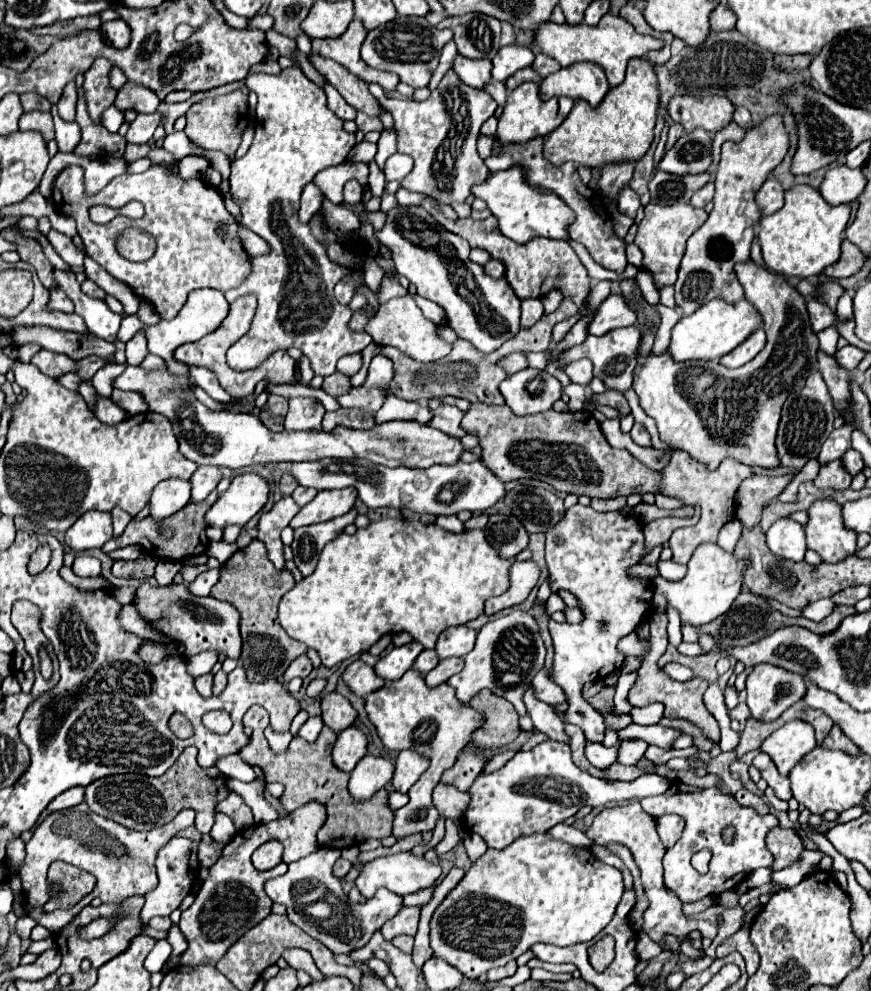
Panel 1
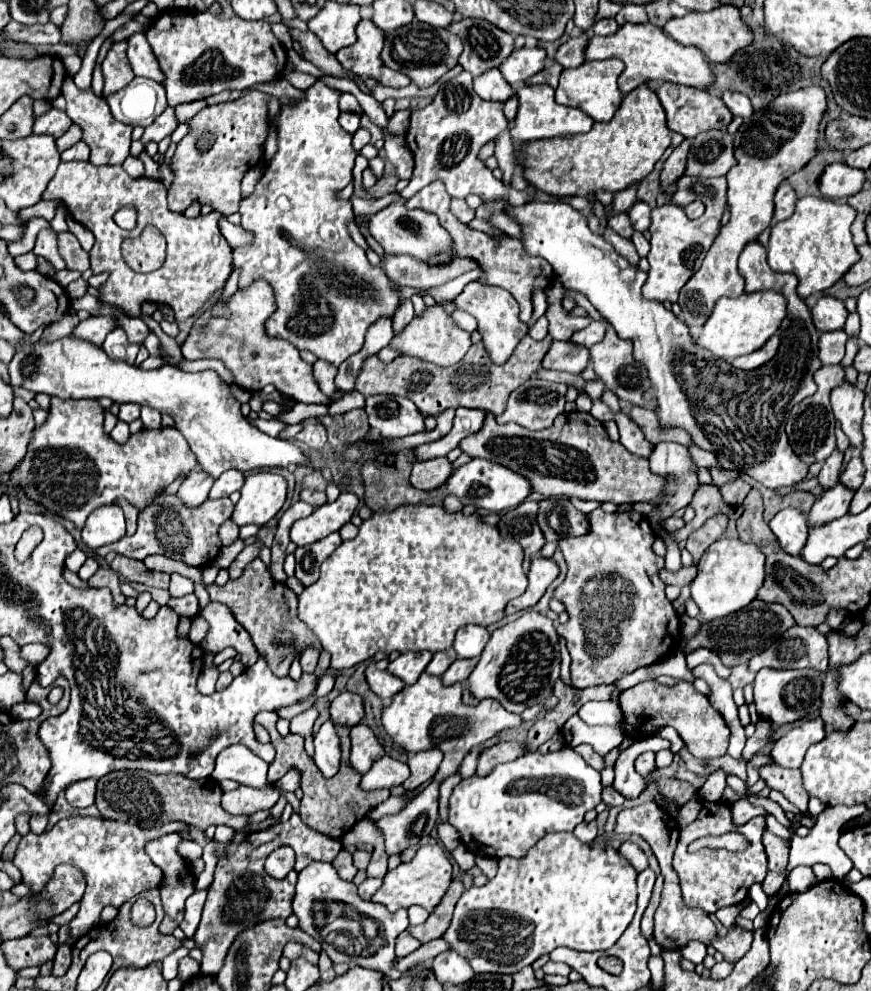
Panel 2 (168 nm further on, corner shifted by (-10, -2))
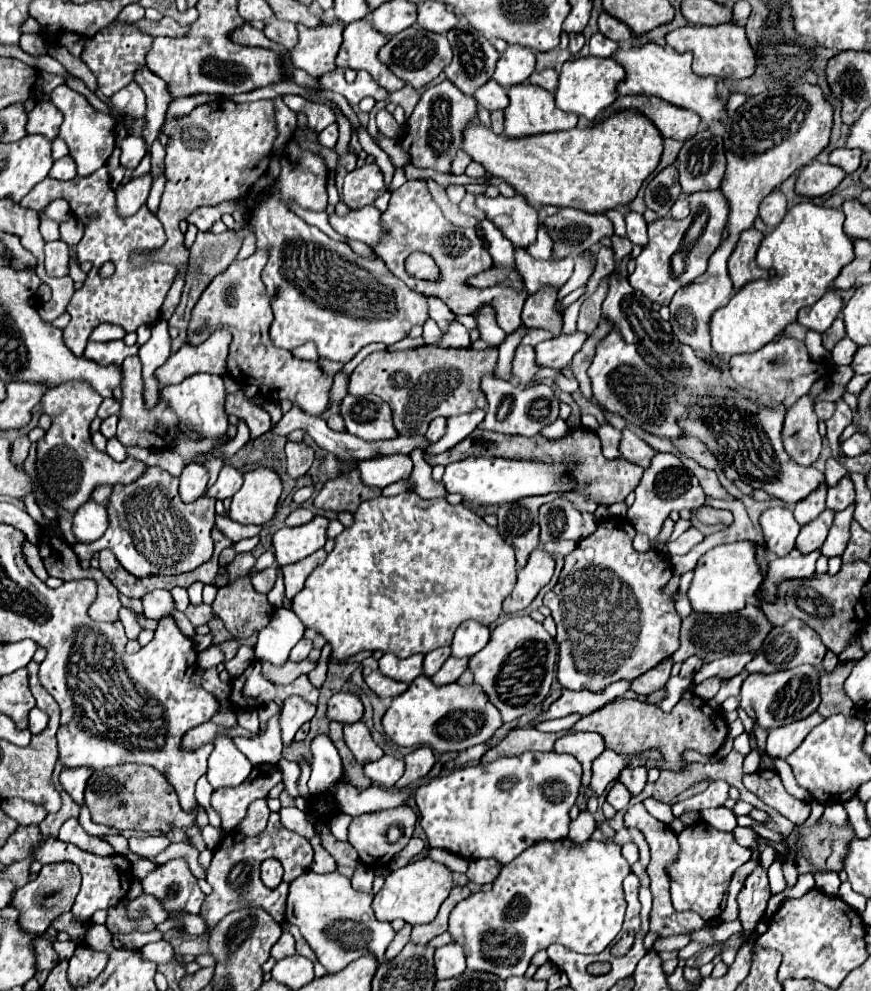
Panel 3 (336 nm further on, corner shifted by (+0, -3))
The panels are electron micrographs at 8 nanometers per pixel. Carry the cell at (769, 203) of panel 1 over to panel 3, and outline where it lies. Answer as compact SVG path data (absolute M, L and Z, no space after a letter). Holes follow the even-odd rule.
M779 191L769 193L769 197L763 199L763 203L761 203L761 207L759 207L759 217L761 217L763 223L765 223L767 227L771 227L771 229L775 229L775 227L783 221L785 213L787 213L787 199L785 199L785 195L779 193Z

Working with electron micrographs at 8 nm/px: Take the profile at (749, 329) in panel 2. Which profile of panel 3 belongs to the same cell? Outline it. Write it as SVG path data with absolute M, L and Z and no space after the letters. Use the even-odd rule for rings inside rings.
M799 203L791 207L785 215L785 219L775 227L773 233L769 233L757 251L757 265L763 269L775 269L775 275L767 280L755 280L749 282L731 297L729 305L719 309L711 319L711 339L713 339L713 351L719 355L739 355L739 353L753 353L761 349L763 345L771 343L783 329L797 321L797 311L801 307L813 305L819 301L831 281L837 277L837 273L855 259L853 253L853 241L843 231L845 213L839 209L819 207L813 203Z

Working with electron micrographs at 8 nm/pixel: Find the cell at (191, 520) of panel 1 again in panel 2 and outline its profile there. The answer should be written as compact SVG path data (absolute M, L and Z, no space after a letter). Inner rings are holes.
M163 492L157 494L153 500L155 502L151 506L139 512L139 526L133 536L123 536L115 544L97 548L97 554L107 556L109 552L117 552L135 560L145 560L151 554L165 554L191 566L211 564L221 550L221 542L217 536L219 526L233 514L233 502L229 498L219 498L207 500L197 508L187 508L177 500L177 496L163 496Z

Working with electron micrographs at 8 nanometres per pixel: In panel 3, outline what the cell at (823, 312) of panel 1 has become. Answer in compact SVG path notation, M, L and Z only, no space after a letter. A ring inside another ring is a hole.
M827 291L815 305L803 307L799 311L797 321L811 331L825 333L831 327L831 323L837 319L841 307L843 307L841 295L835 291Z

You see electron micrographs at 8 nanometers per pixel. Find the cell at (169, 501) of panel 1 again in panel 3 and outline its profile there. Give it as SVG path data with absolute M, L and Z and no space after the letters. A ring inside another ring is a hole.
M189 463L183 469L179 479L181 479L179 495L185 503L191 503L205 493L207 481L209 481L209 471L205 471L205 467L201 467L199 463Z

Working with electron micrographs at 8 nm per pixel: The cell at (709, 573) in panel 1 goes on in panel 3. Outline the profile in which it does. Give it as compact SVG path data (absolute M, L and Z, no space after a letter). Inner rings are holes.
M739 541L739 543L725 543L709 553L705 553L697 567L695 567L695 577L689 585L689 601L693 611L703 611L703 613L733 613L745 607L749 599L759 591L759 585L763 583L763 575L759 571L757 559L755 559L755 545L749 541Z

